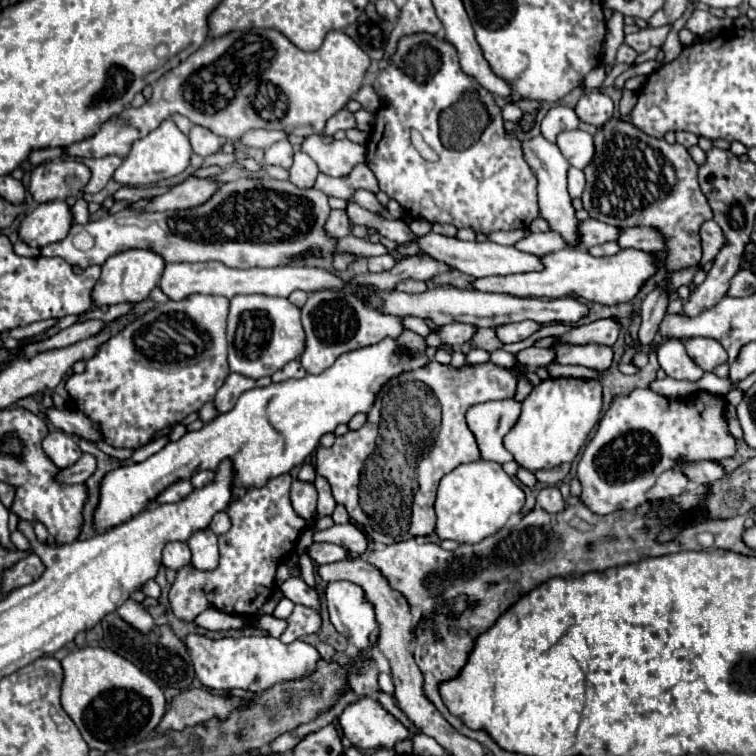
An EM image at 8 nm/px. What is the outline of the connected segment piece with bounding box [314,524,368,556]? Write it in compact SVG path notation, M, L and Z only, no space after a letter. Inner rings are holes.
M334 524L328 530L314 532L314 542L332 542L332 544L344 546L346 550L354 552L354 556L364 554L368 546L366 536L354 524Z

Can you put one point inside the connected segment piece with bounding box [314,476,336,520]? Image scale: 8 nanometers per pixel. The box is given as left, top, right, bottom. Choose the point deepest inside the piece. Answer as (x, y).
(325, 507)

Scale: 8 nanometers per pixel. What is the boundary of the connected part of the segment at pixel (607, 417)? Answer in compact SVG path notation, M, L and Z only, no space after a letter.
M650 388L632 390L628 396L614 398L578 462L582 502L596 514L610 514L620 508L638 508L640 504L656 498L680 496L688 486L686 476L678 472L678 464L682 464L682 460L722 460L736 452L734 438L728 432L724 408L724 398L710 392L696 392L688 402L668 400Z

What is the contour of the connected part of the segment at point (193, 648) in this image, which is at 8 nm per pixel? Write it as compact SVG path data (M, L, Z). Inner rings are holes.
M188 634L186 648L194 662L194 670L204 688L210 690L234 690L242 688L248 692L262 692L280 680L304 678L314 672L320 658L318 650L302 640L292 644L282 644L278 638L270 636L240 636L240 638L220 638L212 640L204 634Z

